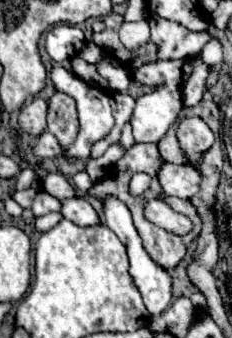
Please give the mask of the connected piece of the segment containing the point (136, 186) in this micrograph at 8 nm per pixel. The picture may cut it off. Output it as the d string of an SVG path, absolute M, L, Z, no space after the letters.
M135 173L129 181L129 193L131 195L141 195L149 189L149 175L145 173Z

